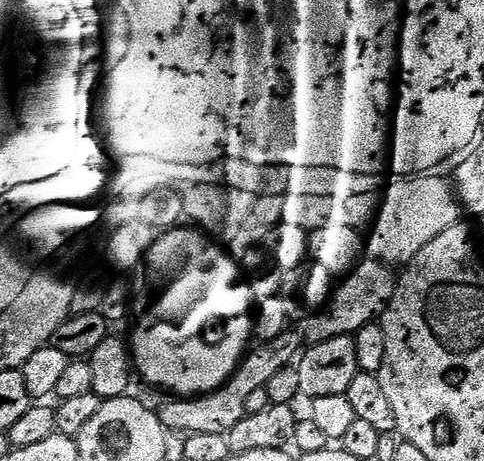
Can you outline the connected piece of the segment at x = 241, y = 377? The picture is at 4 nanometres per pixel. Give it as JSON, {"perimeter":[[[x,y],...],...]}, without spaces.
{"perimeter":[[[289,330],[278,338],[257,343],[257,348],[253,347],[245,355],[244,359],[237,364],[231,378],[220,388],[191,398],[168,398],[164,405],[159,405],[160,421],[172,434],[184,432],[183,434],[188,436],[194,434],[227,436],[228,432],[234,430],[234,426],[238,426],[238,422],[242,422],[242,418],[248,415],[246,402],[250,402],[250,398],[256,391],[266,388],[271,378],[281,373],[283,368],[293,367],[294,361],[301,355],[302,336],[299,331],[296,332]]]}

